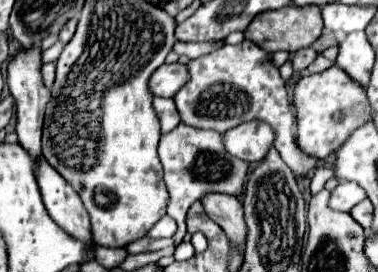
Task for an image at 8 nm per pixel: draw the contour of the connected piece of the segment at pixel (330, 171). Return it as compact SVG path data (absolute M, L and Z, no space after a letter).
M330 152L326 158L324 158L324 166L316 168L314 172L314 178L312 178L312 184L310 184L310 192L320 192L324 188L324 184L334 178L336 170L334 170L334 160L336 160L336 152Z

